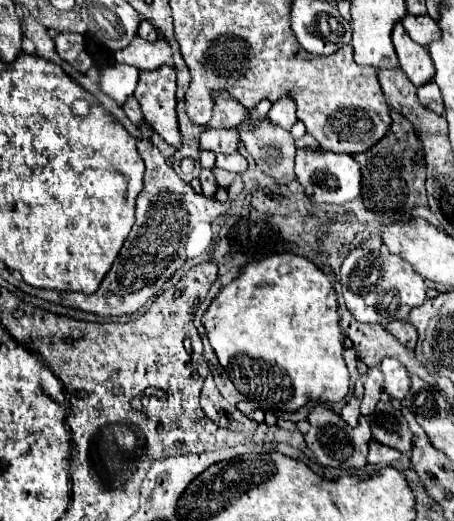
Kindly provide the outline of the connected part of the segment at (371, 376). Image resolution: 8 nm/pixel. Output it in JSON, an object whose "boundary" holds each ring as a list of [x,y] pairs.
{"boundary":[[[378,366],[370,368],[364,376],[364,400],[362,400],[362,416],[370,416],[380,402],[382,394],[382,372]]]}

